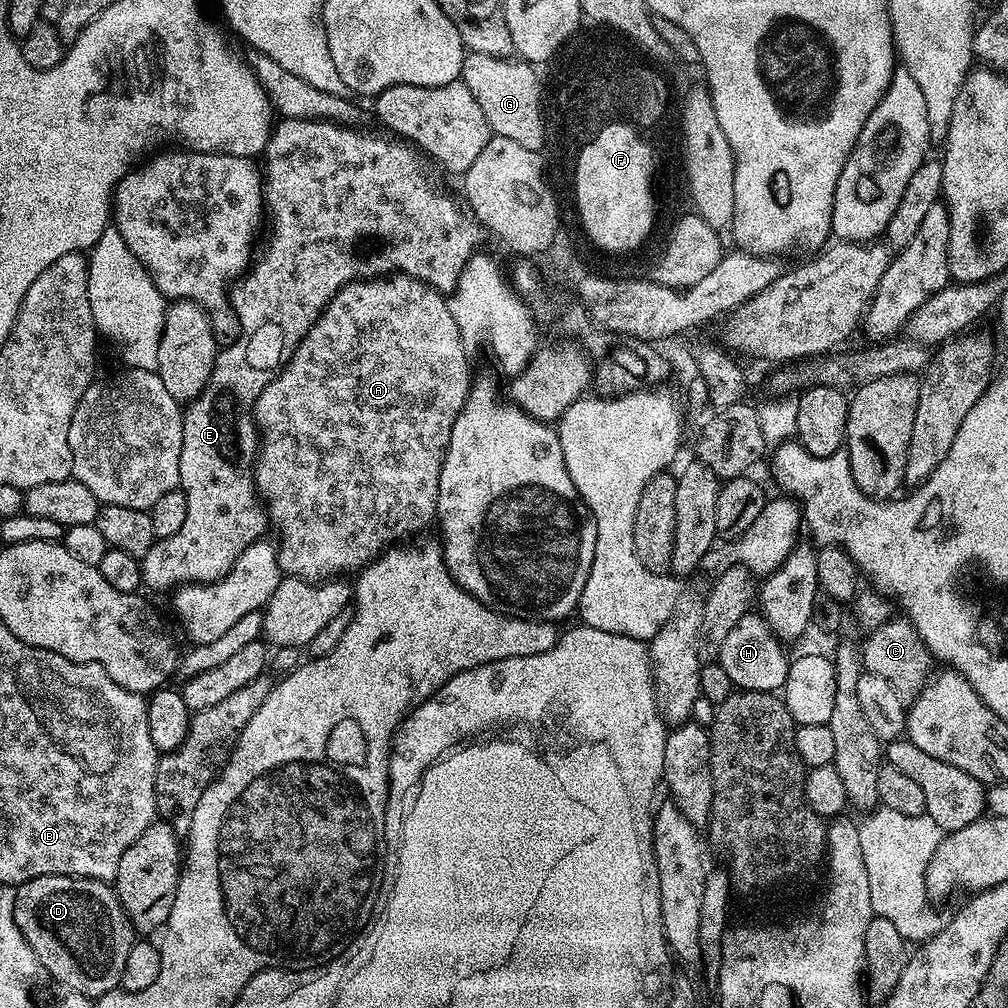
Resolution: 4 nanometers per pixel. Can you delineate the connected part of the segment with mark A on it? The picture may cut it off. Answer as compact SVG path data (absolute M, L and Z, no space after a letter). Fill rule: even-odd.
M392 274L387 278L377 278L375 280L353 280L351 284L344 285L342 290L336 292L336 297L324 308L320 316L312 323L307 334L300 339L296 345L291 360L280 369L280 372L270 381L262 390L262 394L258 394L256 399L256 407L254 415L256 418L256 427L262 433L262 443L259 453L256 457L254 465L254 475L256 477L256 491L262 497L263 503L266 505L266 515L276 528L280 531L280 542L278 541L277 561L280 564L281 573L284 576L297 576L299 580L307 580L309 582L323 582L329 578L340 578L344 572L359 573L361 568L367 568L373 560L382 552L388 551L389 548L399 545L407 536L412 536L415 532L420 532L428 523L437 519L436 503L438 502L438 478L442 474L442 462L446 458L446 450L450 442L450 430L454 430L454 422L458 418L458 414L462 410L462 406L468 397L470 387L470 375L468 376L468 360L470 353L464 349L464 344L460 340L460 331L458 330L458 322L454 318L454 314L450 310L448 300L445 293L437 292L430 284L424 284L421 280L416 280L413 276L405 276L403 274Z

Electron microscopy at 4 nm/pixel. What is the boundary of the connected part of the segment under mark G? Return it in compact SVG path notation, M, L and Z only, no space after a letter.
M468 52L462 62L460 79L470 86L470 94L474 94L478 106L482 106L482 114L486 114L486 122L495 135L510 138L526 146L526 150L540 152L544 143L541 141L537 101L542 97L542 91L535 71L537 69L527 60Z

